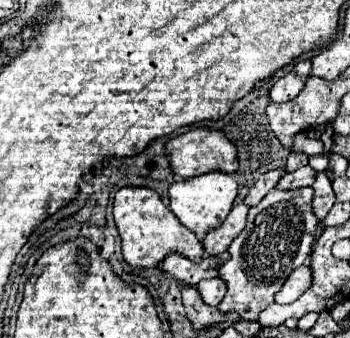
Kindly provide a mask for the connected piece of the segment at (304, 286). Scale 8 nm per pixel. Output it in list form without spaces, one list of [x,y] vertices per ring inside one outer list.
[[[300,266],[296,268],[284,282],[282,290],[276,294],[276,302],[278,304],[288,304],[288,302],[294,302],[296,298],[300,298],[306,290],[308,290],[308,284],[312,282],[312,272],[308,266]]]

